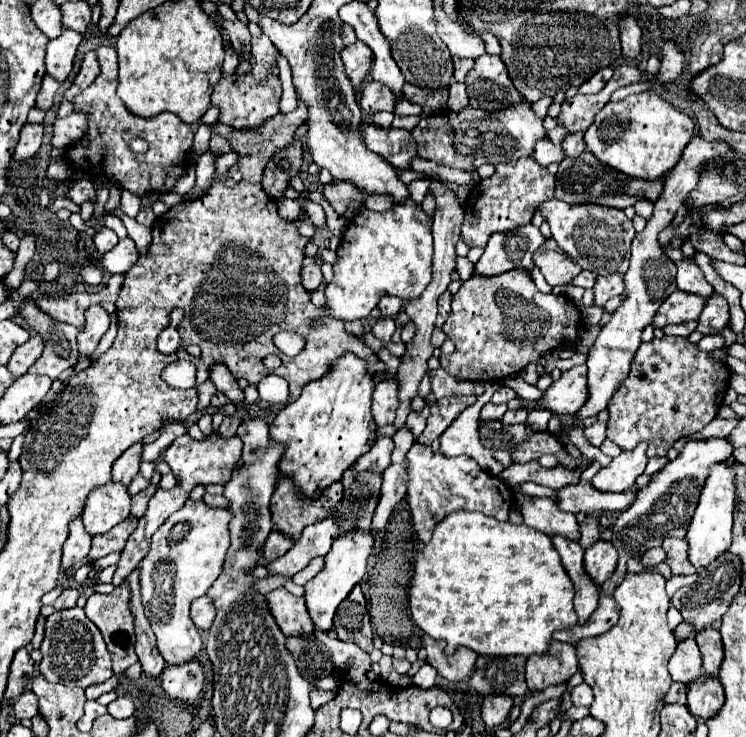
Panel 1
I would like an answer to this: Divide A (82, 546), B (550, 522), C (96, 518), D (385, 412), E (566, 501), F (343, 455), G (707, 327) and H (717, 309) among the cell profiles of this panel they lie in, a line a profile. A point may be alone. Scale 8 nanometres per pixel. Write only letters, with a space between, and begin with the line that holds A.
A
B
C
D
E
F
G H

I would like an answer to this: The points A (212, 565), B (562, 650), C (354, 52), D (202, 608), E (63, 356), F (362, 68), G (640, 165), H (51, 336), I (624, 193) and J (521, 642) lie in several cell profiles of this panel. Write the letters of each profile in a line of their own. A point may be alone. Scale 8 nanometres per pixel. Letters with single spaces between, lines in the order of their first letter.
A
B
C F
D
E H
G
I
J

